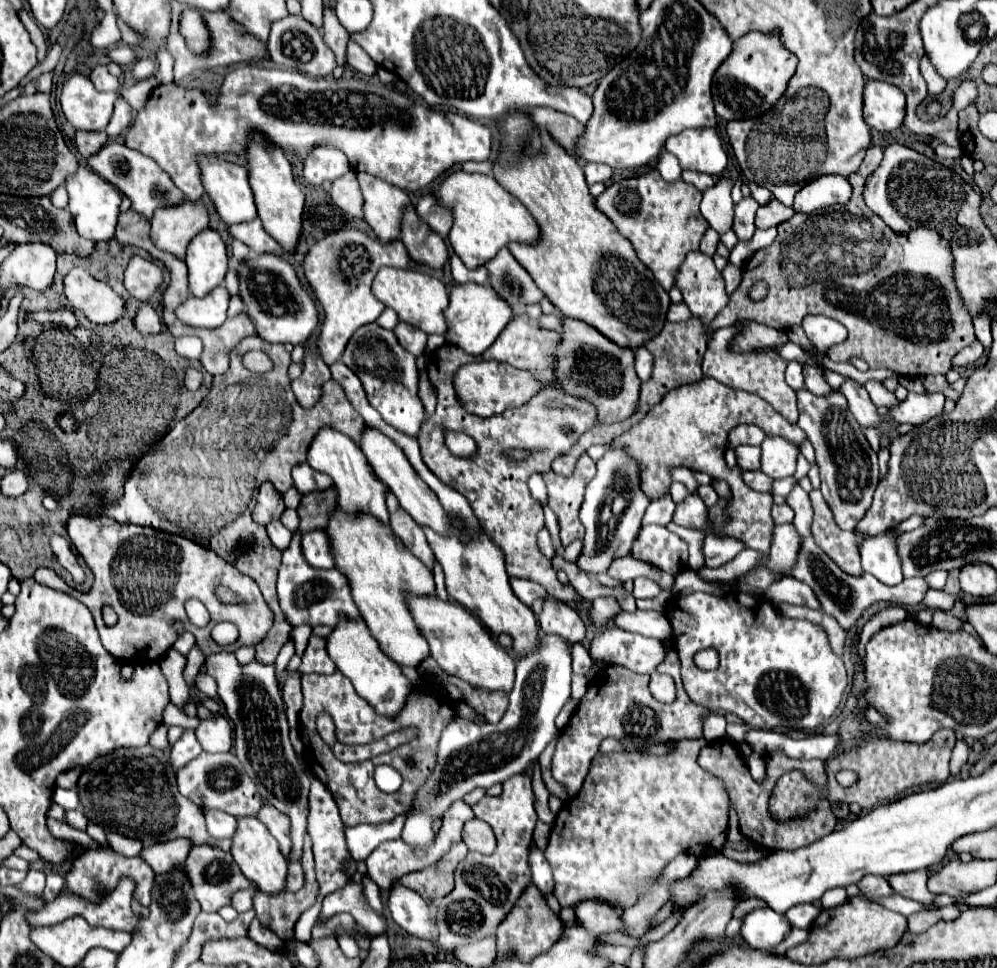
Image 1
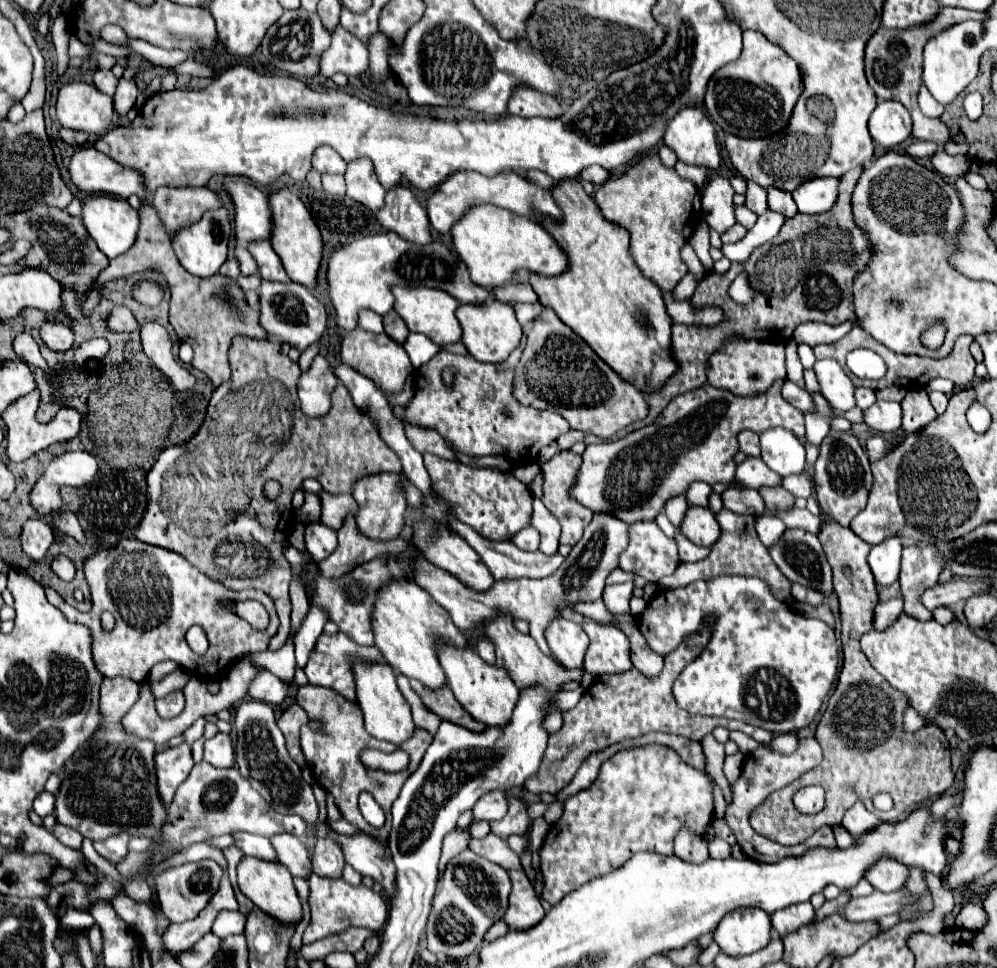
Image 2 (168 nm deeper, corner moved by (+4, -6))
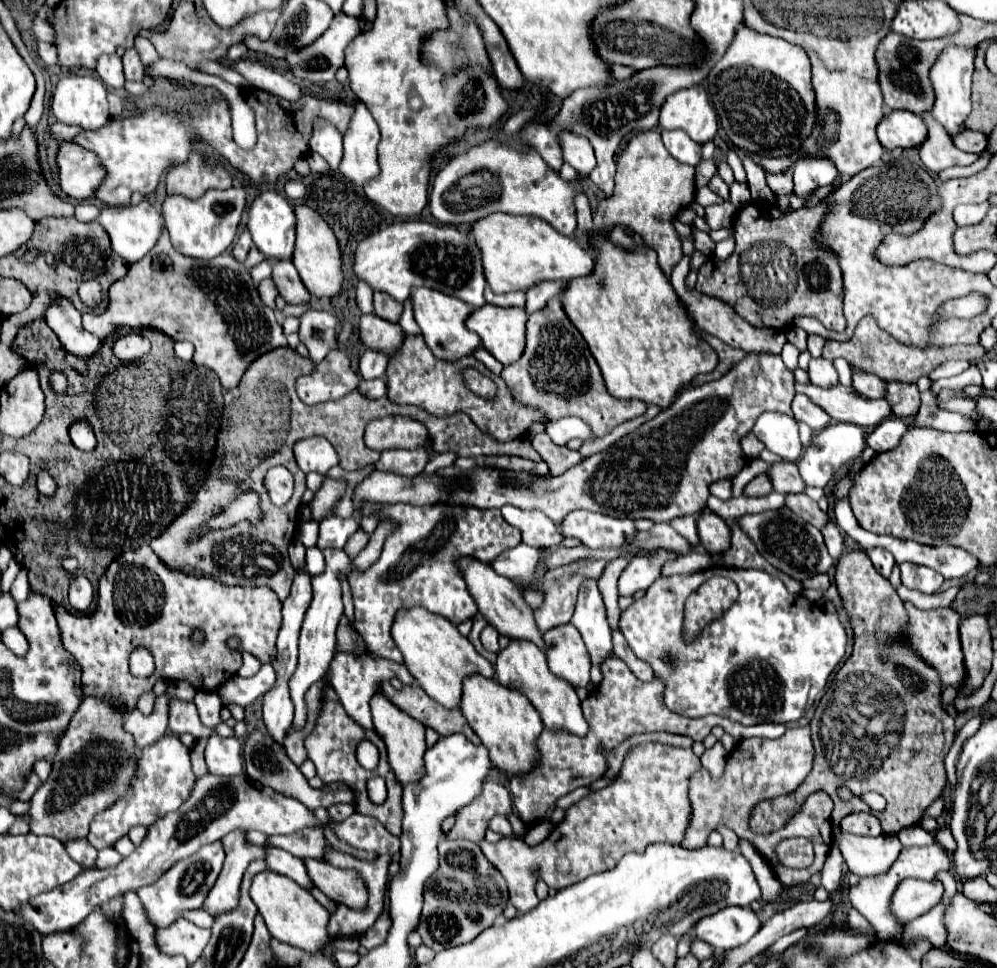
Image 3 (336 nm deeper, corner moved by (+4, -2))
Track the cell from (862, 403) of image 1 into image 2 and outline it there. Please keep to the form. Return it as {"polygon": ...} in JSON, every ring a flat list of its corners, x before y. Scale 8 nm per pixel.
{"polygon":[[817,360,813,370,819,378,821,394,835,410,849,412,857,406,855,404,855,384,835,360]]}

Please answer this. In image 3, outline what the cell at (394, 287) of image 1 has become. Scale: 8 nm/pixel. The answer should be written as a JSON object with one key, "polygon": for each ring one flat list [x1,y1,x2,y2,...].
{"polygon":[[415,288,411,292,411,300,413,300,413,310,415,310,415,320,421,328,425,344,429,346,433,356,437,356,437,360,455,362,465,356,473,356,473,352,481,348,481,338,475,332,467,330,465,326,465,320,473,312,469,304,465,304,463,300,457,300,455,296,437,292,433,288]]}

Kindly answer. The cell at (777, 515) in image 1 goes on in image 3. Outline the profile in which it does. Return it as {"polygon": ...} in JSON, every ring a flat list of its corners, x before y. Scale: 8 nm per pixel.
{"polygon":[[827,524,823,530,825,546,829,555,837,560,844,552,844,540,841,536,841,530,837,528,837,524]]}

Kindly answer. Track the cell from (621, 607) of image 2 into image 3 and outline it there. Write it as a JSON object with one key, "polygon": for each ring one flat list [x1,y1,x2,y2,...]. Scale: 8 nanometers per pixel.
{"polygon":[[661,548,651,550,649,556,637,556,629,562,619,578,619,594,633,596,637,590,647,590,655,580,661,578,661,568,667,560,677,558,675,552,665,552]]}

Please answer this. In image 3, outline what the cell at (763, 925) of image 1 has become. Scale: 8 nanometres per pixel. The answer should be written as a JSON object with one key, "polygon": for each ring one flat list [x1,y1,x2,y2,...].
{"polygon":[[729,906,713,916,705,916,705,920,699,920,693,926,693,934,721,952,747,944,759,928,759,918,751,908]]}

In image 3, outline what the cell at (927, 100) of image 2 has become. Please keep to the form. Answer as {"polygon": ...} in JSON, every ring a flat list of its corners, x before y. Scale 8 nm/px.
{"polygon":[[929,112,923,114,923,118,929,128,929,136,923,142,923,146,919,148,919,158,929,172,941,172,941,170,957,166,957,164,971,164,979,158,977,154,967,154,967,152,955,148,951,138,945,134,945,130,939,128,937,122,933,122,933,116]]}

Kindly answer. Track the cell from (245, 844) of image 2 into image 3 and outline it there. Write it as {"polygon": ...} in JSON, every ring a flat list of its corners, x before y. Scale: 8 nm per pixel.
{"polygon":[[265,846,265,848,267,848,265,862,267,862,269,870,291,878,301,888,307,888,307,890,313,888,313,882,311,882,311,878,307,874,307,868,305,868,303,860,299,860,293,854,289,854,285,850,279,850,279,848,269,848,269,846]]}

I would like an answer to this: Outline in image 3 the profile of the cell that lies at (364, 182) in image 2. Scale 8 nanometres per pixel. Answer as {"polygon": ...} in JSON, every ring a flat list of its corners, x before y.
{"polygon":[[355,100,355,112,345,132,345,156,339,164,339,172,355,184,363,184,379,174,377,144,379,128,361,100]]}

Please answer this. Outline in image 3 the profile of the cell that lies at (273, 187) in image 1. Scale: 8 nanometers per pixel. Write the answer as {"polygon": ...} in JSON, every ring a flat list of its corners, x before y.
{"polygon":[[299,204,297,206,297,242,295,242,295,254,293,264,299,270,299,276,305,284,305,288,315,298,333,298,341,292,343,284,343,260,341,260,341,248,339,242,331,230,331,226,309,206]]}

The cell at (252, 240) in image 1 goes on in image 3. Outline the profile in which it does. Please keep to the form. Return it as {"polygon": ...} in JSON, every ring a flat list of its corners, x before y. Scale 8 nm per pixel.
{"polygon":[[273,260,271,264,273,264,273,280,277,284,277,290,289,304,305,304,311,300,311,294,303,286,297,268,291,262]]}

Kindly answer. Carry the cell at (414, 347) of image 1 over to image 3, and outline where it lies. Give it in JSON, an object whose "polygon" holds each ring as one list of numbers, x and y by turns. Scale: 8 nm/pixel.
{"polygon":[[385,292,373,294,373,306,375,306,375,314,389,322,399,322,399,316,403,312,403,306,397,304,397,300,393,300,391,296,385,296]]}

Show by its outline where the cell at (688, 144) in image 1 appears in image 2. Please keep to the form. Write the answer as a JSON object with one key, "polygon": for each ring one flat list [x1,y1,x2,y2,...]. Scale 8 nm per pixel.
{"polygon":[[699,108,681,110,667,126,663,142,685,164,717,170,721,156,715,142,715,128]]}

